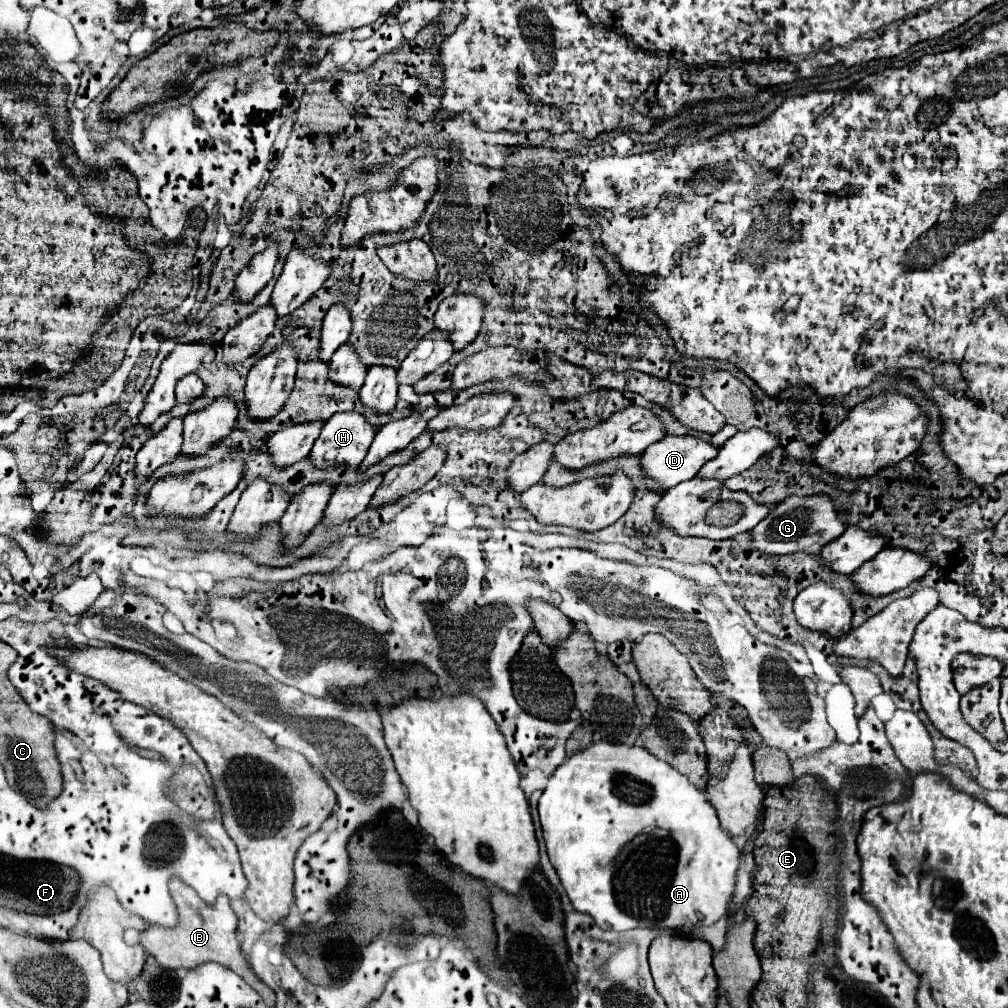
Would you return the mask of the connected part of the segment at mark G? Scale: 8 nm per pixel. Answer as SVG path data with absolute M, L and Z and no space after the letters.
M812 495L812 497L788 497L778 503L752 531L750 541L752 549L766 553L766 555L790 555L790 553L818 553L826 543L840 537L846 529L842 521L844 515L834 511L834 501L826 495Z

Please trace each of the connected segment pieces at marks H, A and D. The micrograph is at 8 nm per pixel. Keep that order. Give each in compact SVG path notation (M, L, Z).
M336 413L324 423L308 457L310 457L312 465L318 469L328 469L334 465L340 465L344 469L358 469L358 465L364 461L364 455L368 453L368 447L372 443L372 435L376 435L376 429L370 427L362 415Z
M608 741L594 743L586 747L580 753L574 753L570 759L566 759L564 765L556 769L556 773L550 777L546 791L540 797L538 803L542 831L546 849L550 855L550 861L564 885L564 891L568 893L572 905L580 913L588 913L594 917L596 925L610 931L628 931L636 927L650 927L650 929L680 929L686 925L712 925L724 915L728 915L730 899L736 885L736 871L740 865L740 849L736 847L734 839L720 827L720 821L716 817L714 807L706 801L706 795L698 791L686 775L678 773L668 763L662 763L654 755L650 755L642 747L628 747L628 745L614 745Z
M664 437L658 443L652 443L642 455L640 455L640 467L644 471L644 477L648 479L646 487L650 491L666 491L670 487L676 487L682 481L688 481L692 477L696 477L696 473L700 471L700 467L712 459L718 453L718 449L714 449L710 443L698 441L694 437Z

